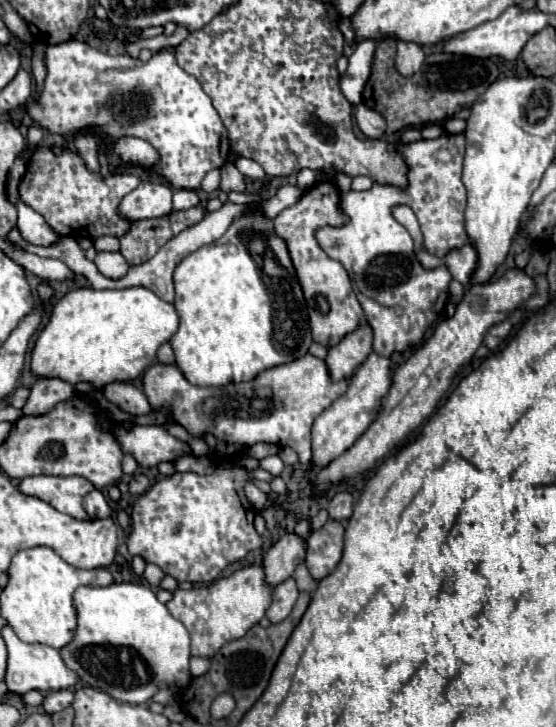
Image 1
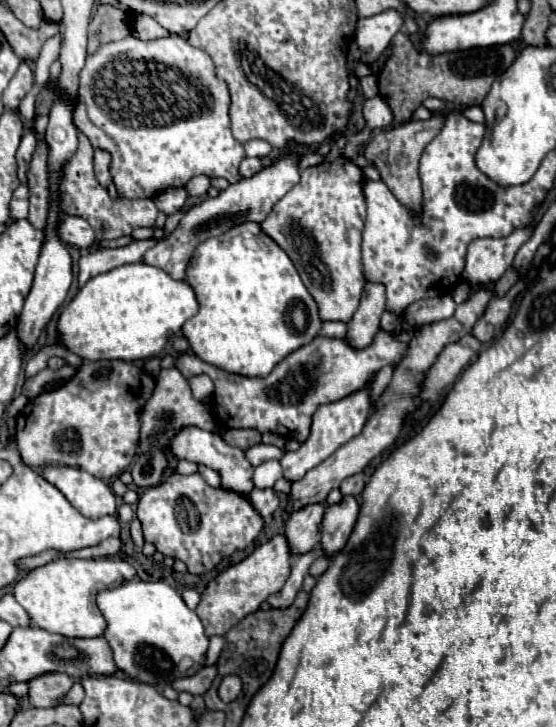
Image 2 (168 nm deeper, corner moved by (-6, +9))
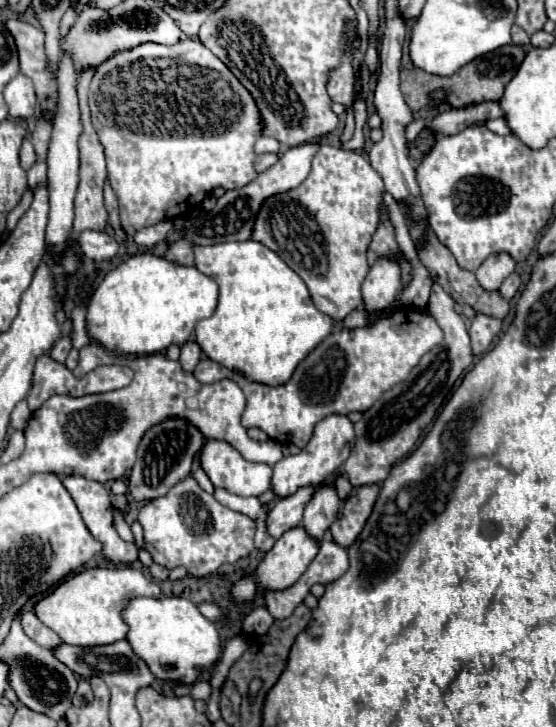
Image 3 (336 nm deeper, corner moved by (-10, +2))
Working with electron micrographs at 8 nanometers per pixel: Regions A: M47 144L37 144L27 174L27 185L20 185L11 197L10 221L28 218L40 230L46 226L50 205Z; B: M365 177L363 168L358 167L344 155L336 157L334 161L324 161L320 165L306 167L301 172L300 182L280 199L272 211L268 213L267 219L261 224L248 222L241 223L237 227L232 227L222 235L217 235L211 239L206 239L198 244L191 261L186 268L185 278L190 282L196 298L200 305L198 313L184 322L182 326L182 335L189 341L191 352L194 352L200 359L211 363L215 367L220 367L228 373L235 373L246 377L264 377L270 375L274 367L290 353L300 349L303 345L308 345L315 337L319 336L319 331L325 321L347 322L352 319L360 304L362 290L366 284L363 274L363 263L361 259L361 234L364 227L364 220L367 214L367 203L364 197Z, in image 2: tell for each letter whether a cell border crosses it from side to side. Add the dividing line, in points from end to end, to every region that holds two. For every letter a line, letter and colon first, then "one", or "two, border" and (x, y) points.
A: two, border (27, 185), (28, 201), (27, 217)
B: two, border (260, 224), (259, 226), (290, 259), (303, 284), (316, 303), (318, 316), (322, 322)

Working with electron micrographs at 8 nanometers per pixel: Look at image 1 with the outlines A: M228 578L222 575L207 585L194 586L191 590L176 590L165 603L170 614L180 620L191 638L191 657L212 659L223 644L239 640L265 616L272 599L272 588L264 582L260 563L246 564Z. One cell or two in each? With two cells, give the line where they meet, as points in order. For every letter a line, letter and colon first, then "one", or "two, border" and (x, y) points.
A: one

